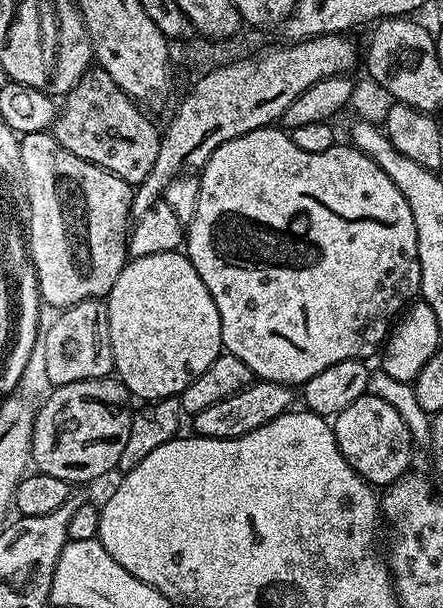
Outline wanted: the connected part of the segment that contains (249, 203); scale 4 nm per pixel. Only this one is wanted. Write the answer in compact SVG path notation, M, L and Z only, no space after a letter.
M274 125L257 127L252 133L244 133L244 137L224 141L224 145L208 157L200 172L200 201L196 201L196 217L189 223L184 235L184 254L192 261L196 273L200 273L200 281L208 285L212 301L216 301L223 348L229 354L240 357L251 373L267 383L301 385L316 377L320 369L328 369L328 365L346 363L350 359L365 360L366 355L374 350L375 354L385 344L396 316L422 290L416 221L412 221L412 209L408 209L404 193L396 189L392 177L388 177L388 173L384 173L372 157L353 145L345 146L335 145L324 153L304 153L304 149L299 149L285 130Z

